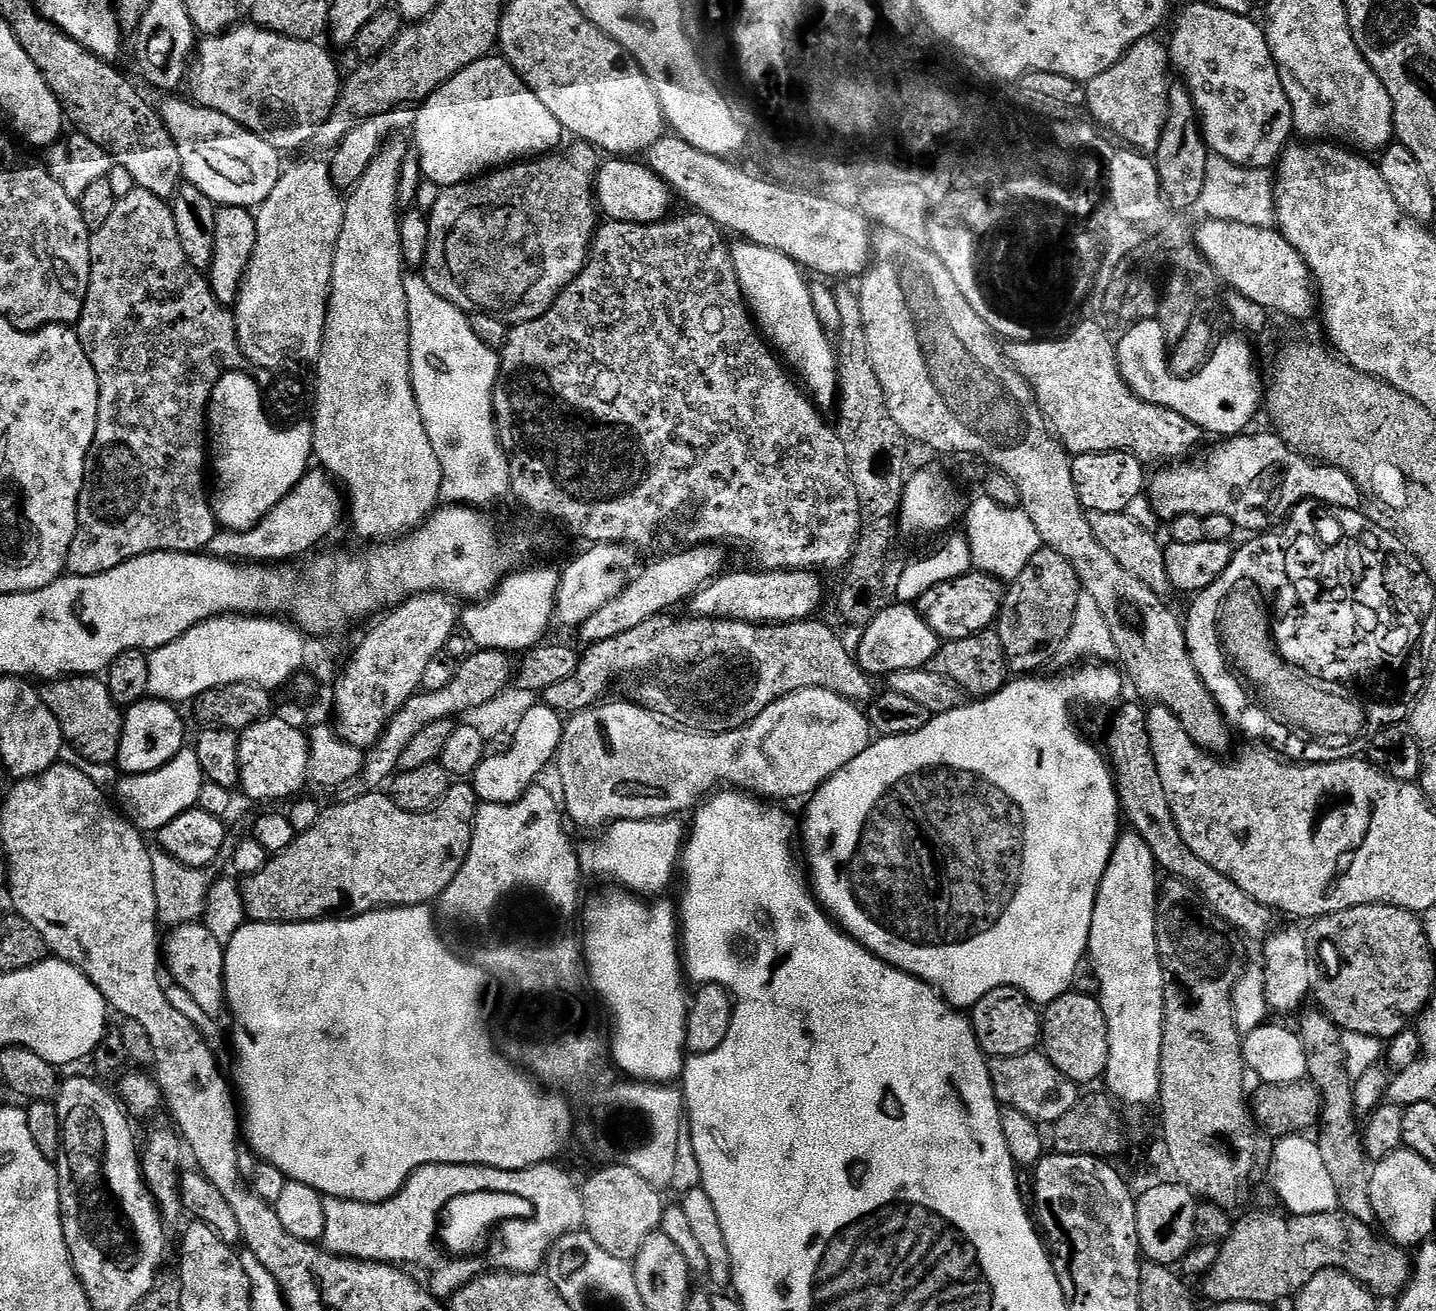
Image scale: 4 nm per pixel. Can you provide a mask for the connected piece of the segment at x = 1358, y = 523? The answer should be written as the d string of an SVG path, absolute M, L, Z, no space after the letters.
M1304 500L1298 506L1292 508L1285 525L1265 533L1257 533L1248 538L1249 542L1244 543L1240 548L1238 546L1233 553L1230 564L1217 581L1220 584L1224 584L1224 580L1228 580L1228 584L1233 584L1236 581L1240 583L1251 582L1256 587L1261 588L1265 595L1283 597L1294 586L1299 586L1298 581L1290 576L1290 572L1287 572L1288 554L1290 554L1290 548L1294 546L1294 542L1298 538L1315 540L1318 535L1321 535L1322 530L1324 532L1329 531L1332 534L1331 541L1337 543L1344 536L1350 538L1363 537L1366 532L1364 527L1367 524L1368 520L1362 515L1361 511L1348 511L1345 508L1339 508L1337 511L1327 511L1323 505L1316 501Z

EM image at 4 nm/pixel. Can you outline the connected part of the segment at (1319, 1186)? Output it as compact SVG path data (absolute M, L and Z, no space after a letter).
M1304 1134L1281 1136L1272 1148L1272 1188L1293 1216L1326 1214L1340 1207L1338 1190L1334 1190L1334 1178L1330 1178L1330 1170L1326 1170L1326 1162L1322 1162L1319 1143L1308 1138Z

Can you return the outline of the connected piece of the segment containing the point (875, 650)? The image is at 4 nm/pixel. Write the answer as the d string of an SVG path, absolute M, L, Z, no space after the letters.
M902 603L885 605L861 633L856 649L860 668L873 678L885 677L896 671L923 669L936 656L940 645L939 637L921 618L915 607Z

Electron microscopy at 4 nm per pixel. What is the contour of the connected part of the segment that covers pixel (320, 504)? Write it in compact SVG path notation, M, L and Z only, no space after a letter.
M310 470L262 522L245 532L217 531L207 551L222 560L236 562L292 562L288 560L318 547L339 526L343 516L345 519L346 500L337 481L323 470Z

